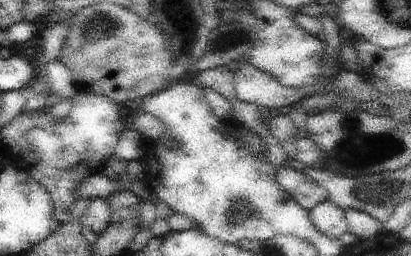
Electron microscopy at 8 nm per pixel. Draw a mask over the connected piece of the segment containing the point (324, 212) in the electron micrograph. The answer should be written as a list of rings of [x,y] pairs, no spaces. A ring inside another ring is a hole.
[[[331,201],[318,204],[309,214],[318,232],[328,239],[340,239],[349,231],[345,211]]]

